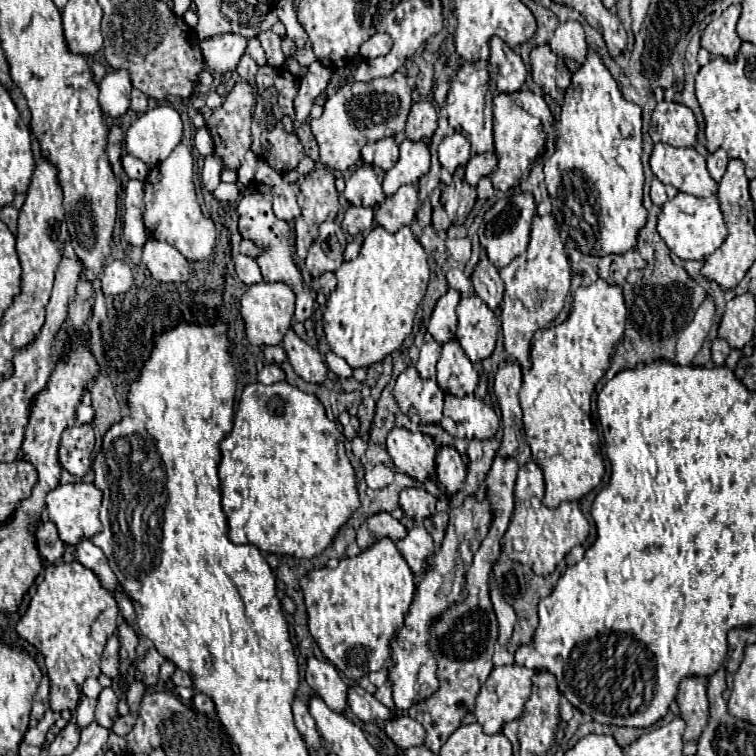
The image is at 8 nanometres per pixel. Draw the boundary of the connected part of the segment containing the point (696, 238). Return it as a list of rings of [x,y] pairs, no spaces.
[[[677,193],[677,197],[673,197],[671,201],[667,201],[661,207],[657,231],[663,237],[663,241],[667,243],[667,247],[683,261],[707,259],[715,249],[721,247],[721,243],[727,237],[727,227],[721,217],[719,201],[715,195],[699,199],[687,193]]]

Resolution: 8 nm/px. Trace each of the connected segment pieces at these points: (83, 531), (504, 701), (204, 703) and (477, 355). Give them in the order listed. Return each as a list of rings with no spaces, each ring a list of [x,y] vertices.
[[[69,483],[59,485],[47,495],[47,513],[49,519],[57,525],[59,537],[67,545],[77,545],[83,539],[91,539],[95,533],[101,531],[99,521],[99,507],[101,507],[101,491],[93,483]]]
[[[503,665],[503,667],[495,667],[491,671],[491,675],[483,683],[483,687],[477,695],[477,703],[475,703],[475,717],[481,723],[485,733],[489,733],[489,735],[499,733],[505,723],[509,723],[521,715],[523,705],[531,693],[531,677],[535,673],[539,673],[539,671],[533,671],[527,667],[517,667],[517,665]]]
[[[195,693],[193,699],[191,699],[191,703],[193,703],[193,707],[195,707],[199,713],[205,713],[205,715],[213,715],[213,713],[215,713],[213,701],[211,701],[207,695],[203,695],[203,693]]]
[[[465,297],[457,305],[457,341],[471,363],[487,359],[495,349],[499,331],[495,313],[477,297]]]

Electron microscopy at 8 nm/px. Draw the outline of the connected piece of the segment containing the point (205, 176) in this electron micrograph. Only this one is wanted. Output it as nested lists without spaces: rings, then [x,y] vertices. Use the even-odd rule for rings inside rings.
[[[209,155],[205,157],[205,165],[203,165],[203,173],[201,173],[201,181],[203,181],[203,187],[213,193],[219,185],[219,175],[221,175],[221,159],[217,155]]]

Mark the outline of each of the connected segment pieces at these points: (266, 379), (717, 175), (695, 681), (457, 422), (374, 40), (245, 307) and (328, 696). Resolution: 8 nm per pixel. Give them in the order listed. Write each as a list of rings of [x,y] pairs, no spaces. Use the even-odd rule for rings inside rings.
[[[273,363],[271,365],[265,365],[263,371],[259,373],[257,381],[263,383],[263,385],[271,385],[271,383],[277,383],[277,381],[285,381],[285,371],[279,365],[273,365]]]
[[[717,149],[715,153],[707,155],[707,171],[711,173],[711,177],[715,181],[719,181],[723,177],[723,173],[727,169],[727,161],[729,161],[729,157],[727,157],[727,153],[723,149]]]
[[[685,677],[679,685],[677,703],[681,707],[681,717],[687,723],[683,733],[685,741],[695,741],[703,733],[709,719],[709,703],[707,703],[707,679],[705,677]]]
[[[445,395],[443,419],[439,423],[449,435],[461,439],[493,439],[499,429],[499,417],[481,399]]]
[[[375,33],[369,41],[365,41],[361,45],[361,55],[365,59],[375,59],[375,57],[381,57],[381,55],[387,55],[389,49],[393,45],[393,39],[387,35],[387,33]]]
[[[257,283],[251,285],[241,297],[241,317],[245,321],[245,335],[251,345],[267,347],[279,345],[285,331],[291,327],[293,321],[293,307],[295,307],[295,293],[281,283]]]
[[[307,659],[307,675],[309,687],[337,713],[347,711],[347,683],[339,677],[337,669],[329,661]]]

